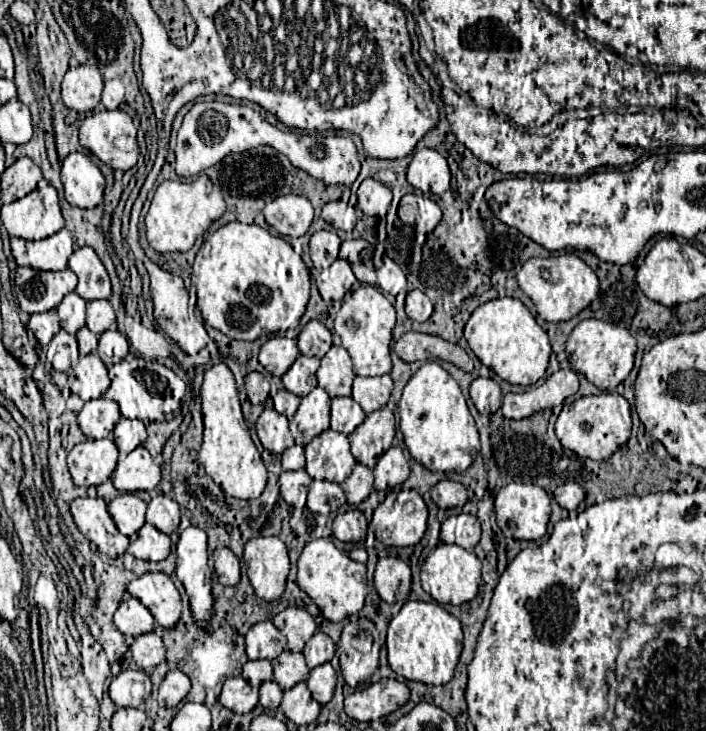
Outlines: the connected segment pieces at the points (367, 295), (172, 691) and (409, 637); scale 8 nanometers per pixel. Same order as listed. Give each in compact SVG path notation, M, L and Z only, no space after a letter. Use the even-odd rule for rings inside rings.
M360 286L350 294L350 298L344 300L344 304L338 310L336 320L334 320L334 332L340 340L340 344L348 350L348 354L352 358L354 374L382 376L382 374L390 372L392 360L390 360L388 346L392 340L394 324L396 324L396 312L392 308L392 304L374 286Z
M170 670L160 684L158 704L164 708L172 708L184 700L190 690L190 678L182 670Z
M406 602L392 618L386 636L388 664L406 680L442 686L454 676L462 652L462 626L460 622L434 602Z

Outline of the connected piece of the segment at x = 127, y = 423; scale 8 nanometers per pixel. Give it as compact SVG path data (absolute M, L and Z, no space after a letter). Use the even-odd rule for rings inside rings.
M122 418L114 428L114 442L120 450L120 460L124 460L124 456L128 456L144 440L146 440L146 426L140 420Z

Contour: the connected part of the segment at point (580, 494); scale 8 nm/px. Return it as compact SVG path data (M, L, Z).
M566 482L554 490L554 500L566 510L576 510L578 504L584 500L584 496L586 496L584 488L576 482Z

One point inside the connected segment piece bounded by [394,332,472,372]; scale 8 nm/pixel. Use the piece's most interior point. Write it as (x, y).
(413, 346)

